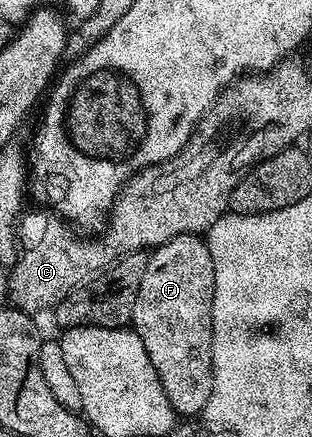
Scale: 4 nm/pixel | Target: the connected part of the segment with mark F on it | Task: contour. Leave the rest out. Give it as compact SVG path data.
M192 234L190 236L178 236L169 242L160 244L158 248L154 249L147 257L147 265L145 266L145 275L141 277L141 290L137 290L137 302L133 302L133 314L131 315L130 327L139 335L141 342L145 342L145 351L149 353L149 362L153 362L153 370L157 370L157 378L161 378L161 386L165 390L165 394L169 398L169 402L173 406L173 410L180 417L195 418L202 413L204 406L209 402L209 394L213 394L213 330L211 329L211 315L213 314L213 290L215 289L215 275L213 274L213 254L209 252L209 246L206 239L202 235Z

